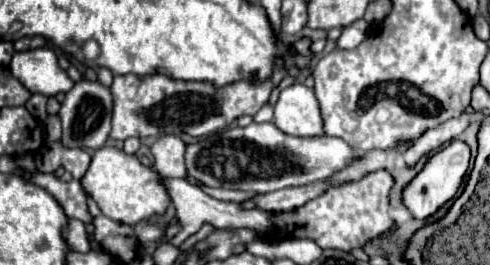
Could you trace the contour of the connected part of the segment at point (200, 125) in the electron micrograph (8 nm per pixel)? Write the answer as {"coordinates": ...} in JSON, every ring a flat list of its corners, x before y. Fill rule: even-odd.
{"coordinates":[[130,74,114,76,110,86,114,96,110,138,126,140,130,136,144,138,156,134,190,134,196,138,210,136,228,128,244,114,254,116,268,102,270,90,272,80,266,80,264,84,242,80,238,84,228,84,226,88,214,88,212,84,170,80,168,76,148,76,146,80,138,80,138,76]]}

